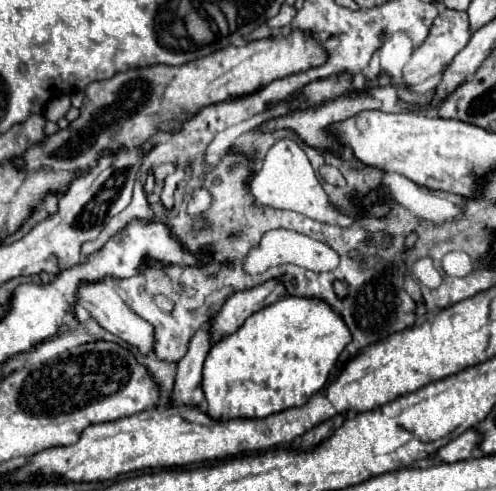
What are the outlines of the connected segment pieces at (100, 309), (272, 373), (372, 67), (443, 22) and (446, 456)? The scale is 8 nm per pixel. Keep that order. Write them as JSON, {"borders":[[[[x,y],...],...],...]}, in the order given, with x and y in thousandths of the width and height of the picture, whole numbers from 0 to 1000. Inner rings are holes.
{"borders":[[[[165,570],[165,578],[157,578],[153,619],[173,627],[177,640],[190,644],[198,652],[198,660],[210,664],[218,676],[242,684],[254,701],[278,709],[282,721],[290,721],[290,725],[310,721],[310,664],[302,656],[286,652],[274,635],[266,635],[226,578],[230,576],[220,570],[198,570],[198,574],[181,574],[181,578],[173,578],[173,570]]],[[[601,603],[565,607],[548,623],[536,623],[528,631],[520,631],[516,640],[508,640],[480,676],[472,676],[468,684],[456,684],[452,692],[444,692],[435,705],[423,709],[415,737],[411,737],[411,758],[407,758],[407,794],[415,807],[415,839],[423,839],[423,847],[431,847],[431,855],[472,855],[480,847],[496,847],[504,855],[512,855],[512,851],[524,855],[528,847],[548,847],[552,839],[573,839],[577,831],[597,831],[597,827],[617,823],[617,815],[625,815],[625,807],[633,807],[633,798],[645,798],[653,790],[665,754],[673,749],[685,717],[698,709],[698,701],[706,692],[710,692],[710,684],[694,660],[694,652],[685,644],[677,644],[661,619],[653,619],[645,611],[629,611],[629,607],[601,607]]],[[[762,98],[762,106],[750,114],[750,122],[746,122],[746,130],[742,130],[742,138],[738,138],[734,151],[738,151],[742,167],[758,163],[758,155],[766,151],[766,98]]],[[[891,16],[887,29],[879,33],[871,57],[867,57],[867,69],[863,77],[855,81],[851,94],[843,94],[827,118],[827,126],[819,130],[815,147],[810,147],[810,159],[815,159],[815,171],[843,171],[843,167],[855,167],[859,159],[891,147],[907,122],[915,122],[915,114],[944,90],[952,65],[948,65],[948,41],[944,41],[944,29],[940,24],[923,24],[923,20],[907,20],[907,16]]],[[[948,872],[931,888],[891,908],[875,929],[891,941],[923,941],[923,937],[944,937],[956,912],[964,912],[964,876]]]]}

